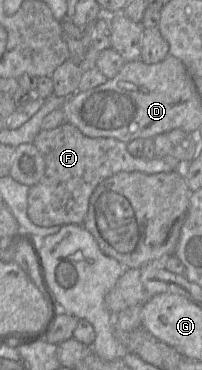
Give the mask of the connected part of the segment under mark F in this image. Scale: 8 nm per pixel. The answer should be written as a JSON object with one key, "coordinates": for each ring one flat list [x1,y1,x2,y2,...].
{"coordinates":[[68,122,51,130,41,130,33,140,33,144,45,160,45,173,42,179,29,189,27,214,30,220,40,227,83,225,88,213,90,197,95,188,116,173,143,172,154,174,182,169,180,161,175,158,145,159,134,157,129,153,127,143,115,138,87,137,76,126]]}

